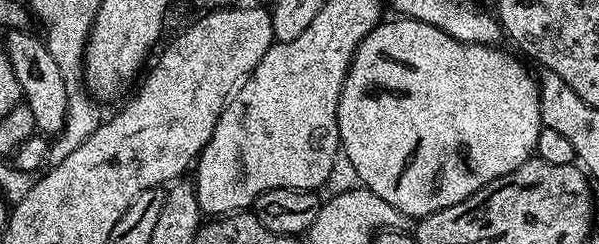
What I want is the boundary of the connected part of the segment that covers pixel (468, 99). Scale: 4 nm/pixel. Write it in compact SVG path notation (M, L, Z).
M398 16L397 21L382 20L381 24L372 29L359 43L353 61L343 83L343 91L337 108L337 126L341 136L341 149L343 157L349 160L351 168L357 172L357 177L364 188L375 191L379 199L387 199L391 207L409 219L420 219L431 215L435 211L443 211L447 207L455 207L463 199L467 199L475 191L479 191L487 183L499 179L503 175L515 172L524 161L534 156L537 140L542 131L541 108L539 107L539 81L536 76L529 74L526 62L520 56L512 57L504 53L501 47L491 45L476 45L455 39L447 35L447 31L439 31L431 23L416 21L410 17Z

